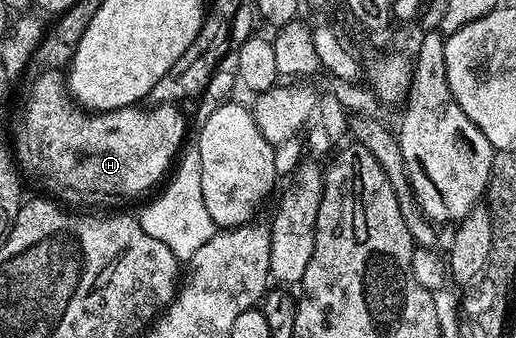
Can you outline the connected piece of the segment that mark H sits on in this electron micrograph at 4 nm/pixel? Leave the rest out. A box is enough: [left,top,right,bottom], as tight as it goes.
[16,70,187,198]

